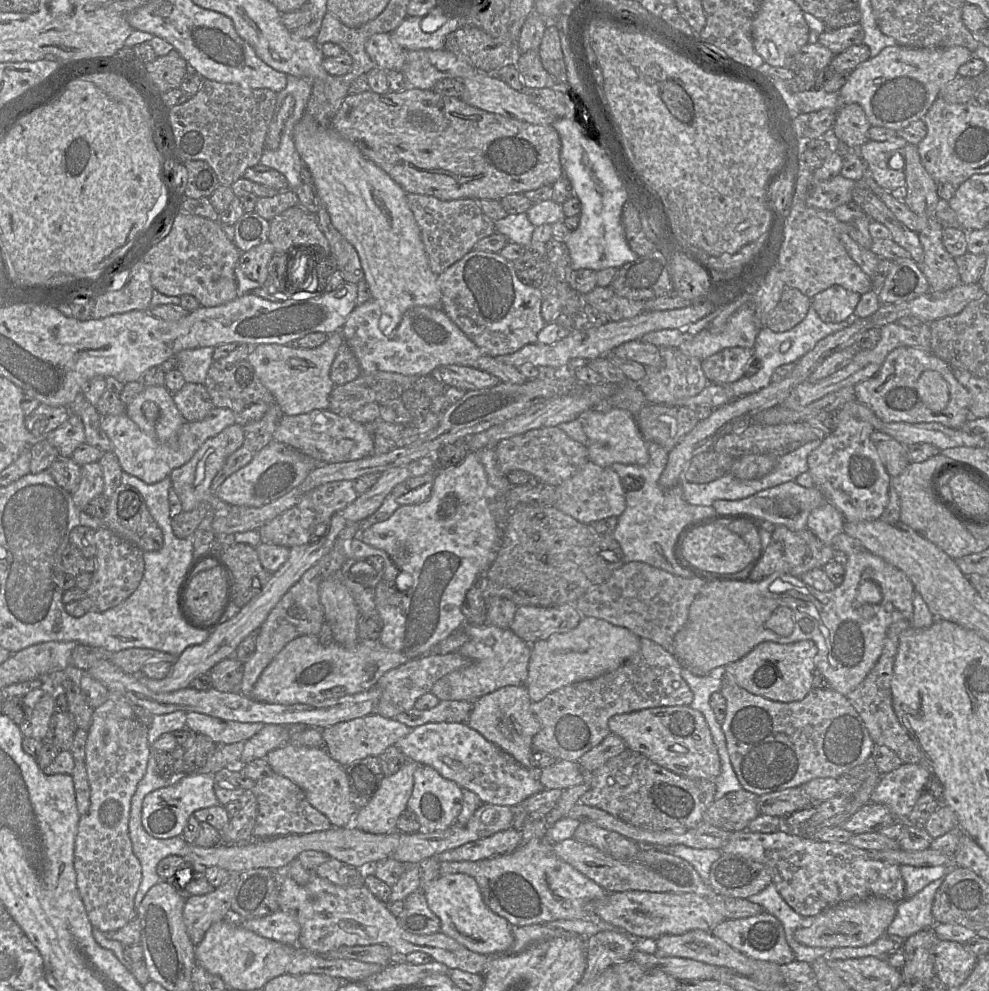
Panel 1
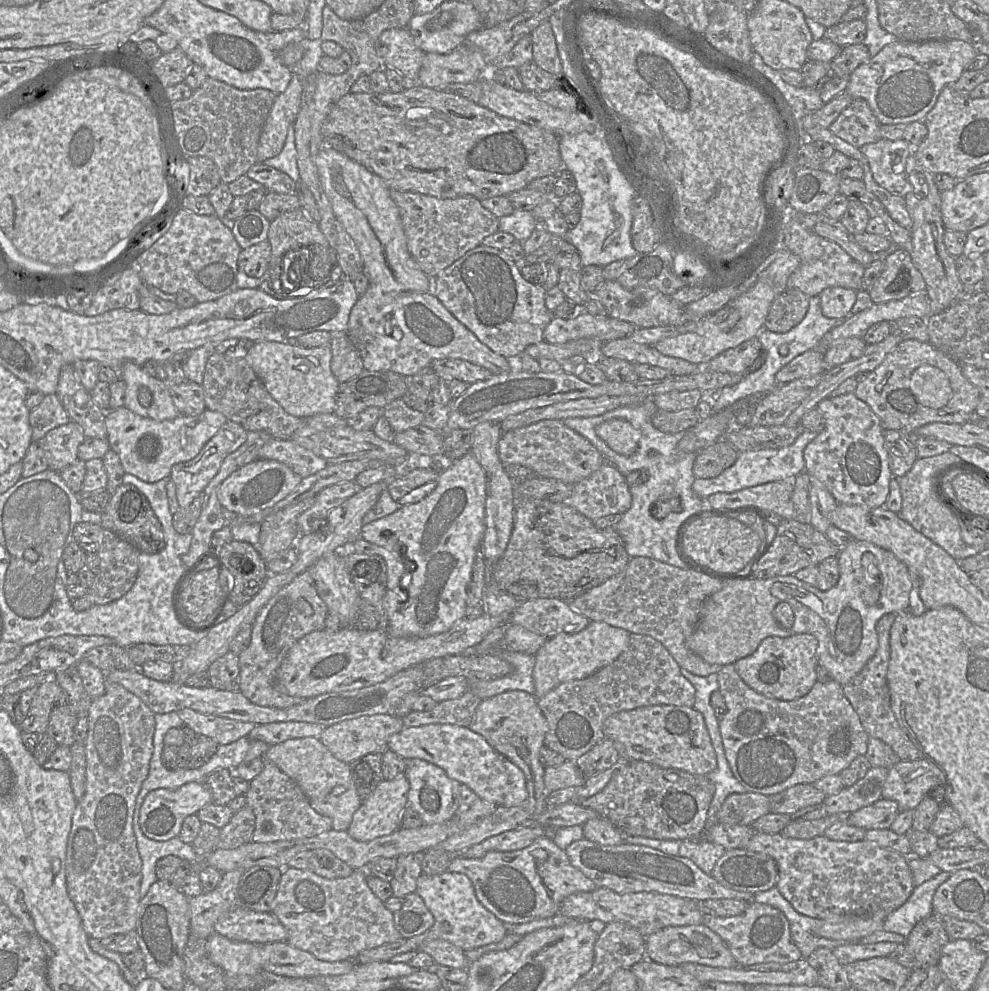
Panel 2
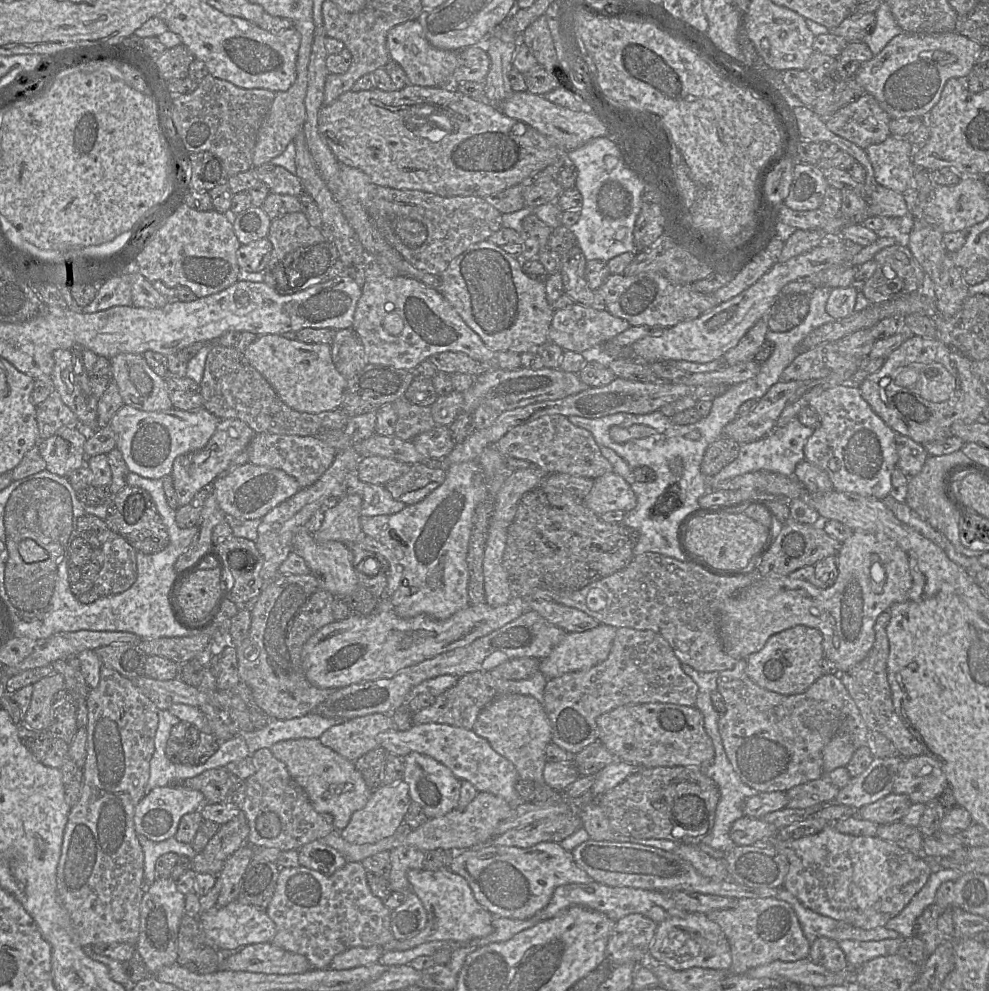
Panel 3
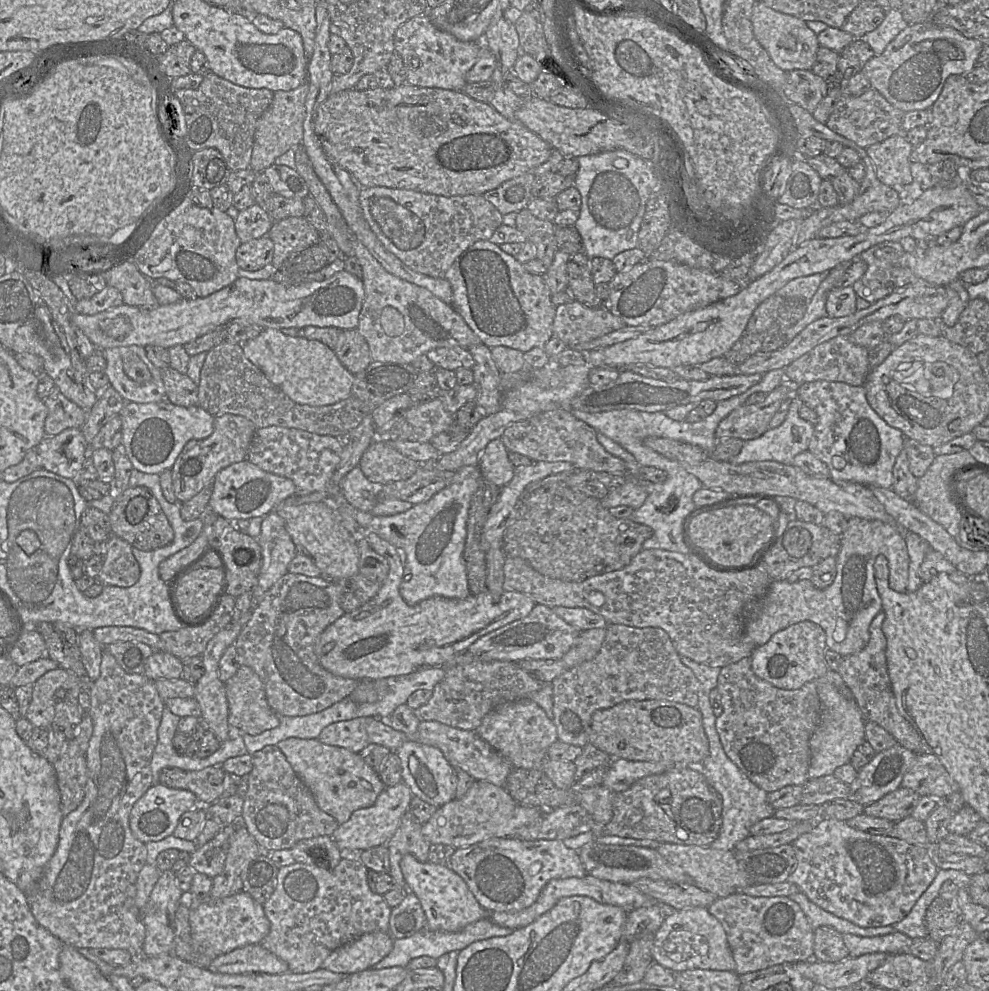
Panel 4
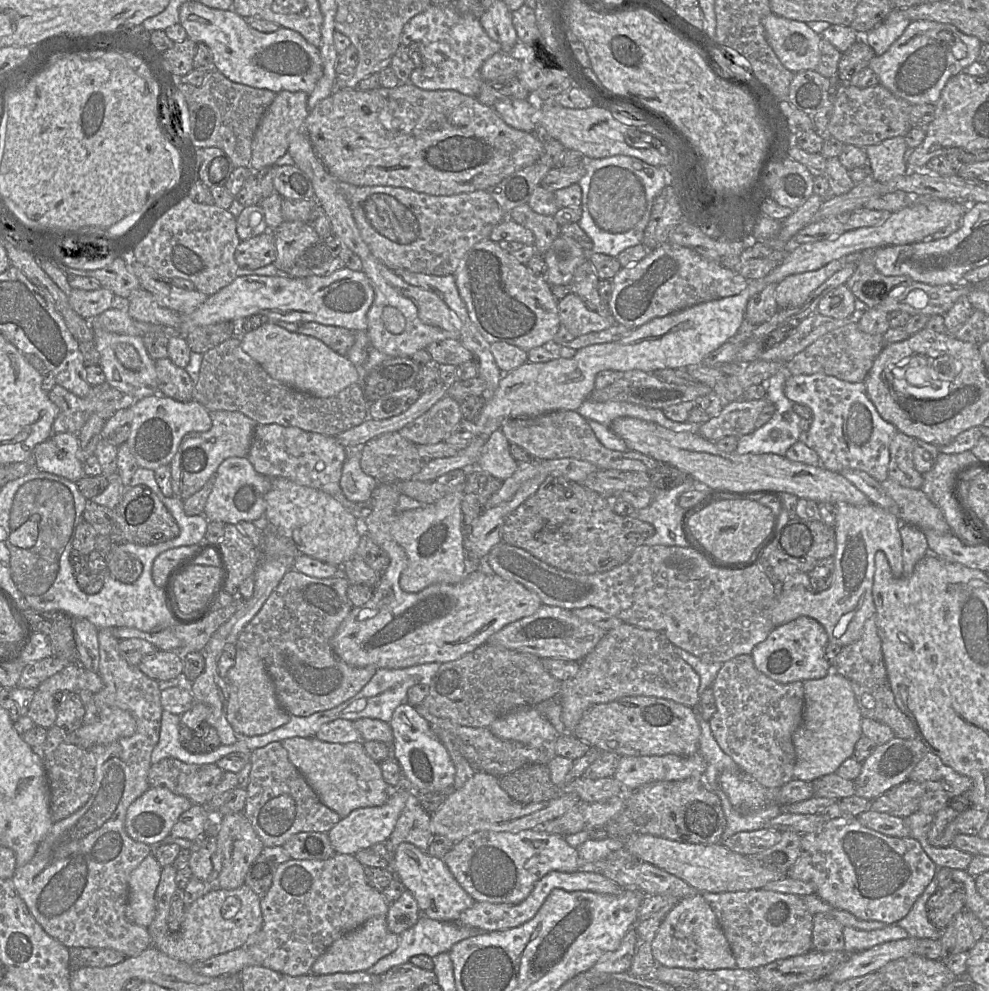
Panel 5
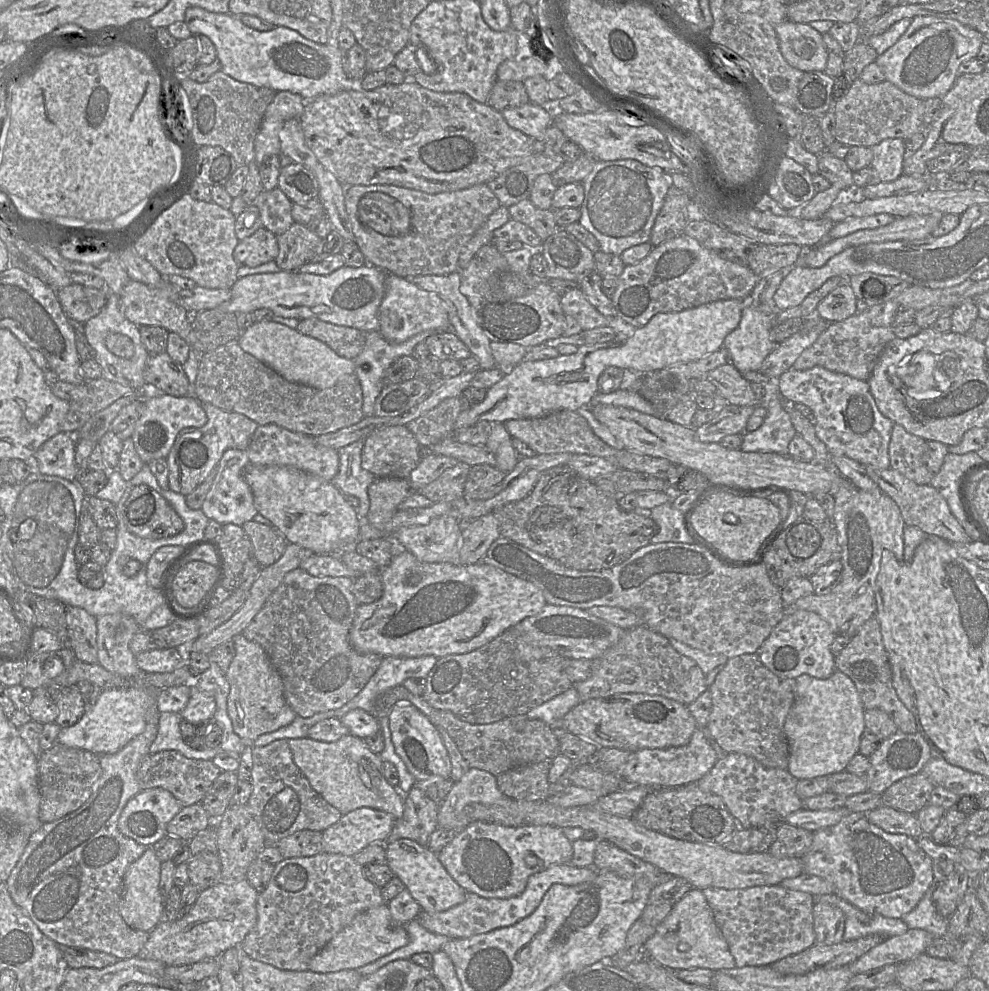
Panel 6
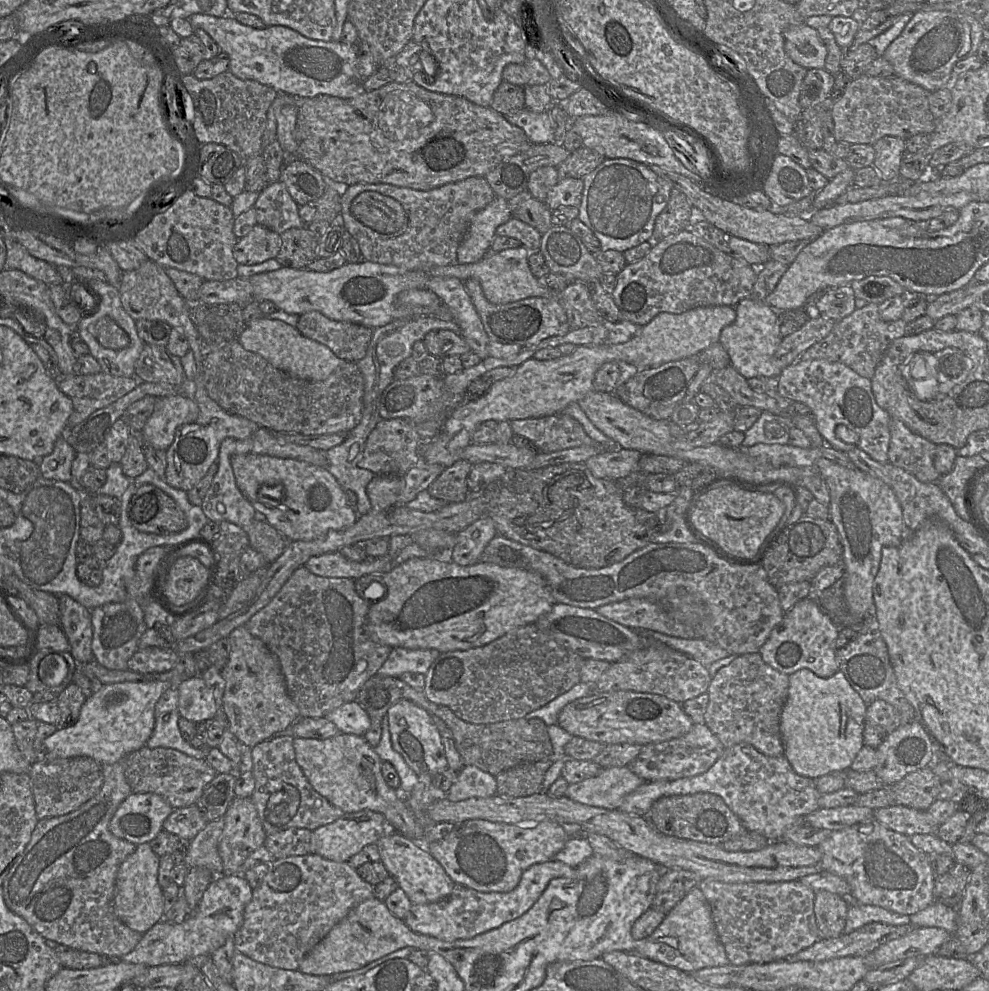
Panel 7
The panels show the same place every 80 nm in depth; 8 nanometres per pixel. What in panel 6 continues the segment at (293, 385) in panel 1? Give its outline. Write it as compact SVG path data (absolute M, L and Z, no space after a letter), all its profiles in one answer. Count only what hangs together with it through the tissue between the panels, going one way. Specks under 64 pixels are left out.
M272 320L255 322L241 333L238 344L242 350L254 356L286 380L317 389L330 388L342 376L355 373L354 360L339 356L318 339Z

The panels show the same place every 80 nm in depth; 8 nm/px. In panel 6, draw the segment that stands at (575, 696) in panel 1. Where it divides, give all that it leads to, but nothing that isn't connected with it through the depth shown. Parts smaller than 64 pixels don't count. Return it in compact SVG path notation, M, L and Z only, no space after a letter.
M645 625L625 630L614 646L606 650L599 658L592 660L591 676L585 681L573 683L572 687L577 690L580 702L607 698L620 693L644 693L671 698L684 705L694 702L708 689L707 675L704 674L697 662L677 652L666 636Z

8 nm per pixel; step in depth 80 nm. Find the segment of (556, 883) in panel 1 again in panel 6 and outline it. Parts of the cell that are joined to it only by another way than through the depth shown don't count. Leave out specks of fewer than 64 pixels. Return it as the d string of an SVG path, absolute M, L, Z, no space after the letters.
M473 822L456 833L437 856L453 880L467 893L507 899L522 894L531 875L553 865L570 864L573 847L560 827L511 827Z

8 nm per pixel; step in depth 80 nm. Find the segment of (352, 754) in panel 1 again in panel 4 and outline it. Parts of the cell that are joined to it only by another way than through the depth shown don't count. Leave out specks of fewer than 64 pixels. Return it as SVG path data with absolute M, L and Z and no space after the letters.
M358 717L326 726L317 738L321 743L338 746L359 753L370 744L367 726L374 717Z

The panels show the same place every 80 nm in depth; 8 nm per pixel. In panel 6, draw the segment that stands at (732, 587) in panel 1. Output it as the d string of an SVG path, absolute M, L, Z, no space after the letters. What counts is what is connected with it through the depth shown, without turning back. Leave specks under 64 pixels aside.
M841 477L841 487L833 497L835 499L835 508L831 520L835 524L838 541L842 548L840 557L843 565L841 581L826 595L813 593L799 598L791 606L785 607L785 614L796 610L812 611L824 618L836 635L855 636L862 625L876 614L874 585L880 571L882 551L887 549L895 555L897 560L904 561L904 528L906 524L898 505L891 497L885 493L872 494L861 490L845 477Z

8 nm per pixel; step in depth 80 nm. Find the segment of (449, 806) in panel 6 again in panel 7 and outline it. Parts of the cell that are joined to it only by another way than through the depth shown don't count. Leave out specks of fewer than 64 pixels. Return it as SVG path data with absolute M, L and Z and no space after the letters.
M465 765L457 774L446 797L452 802L469 798L487 798L497 793L496 778L473 765Z

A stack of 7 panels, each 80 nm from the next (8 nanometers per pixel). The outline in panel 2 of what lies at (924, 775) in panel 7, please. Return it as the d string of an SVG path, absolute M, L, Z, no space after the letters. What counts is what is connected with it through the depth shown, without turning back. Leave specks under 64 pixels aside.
M880 798L875 803L847 815L846 822L865 830L889 829L900 811L896 801Z

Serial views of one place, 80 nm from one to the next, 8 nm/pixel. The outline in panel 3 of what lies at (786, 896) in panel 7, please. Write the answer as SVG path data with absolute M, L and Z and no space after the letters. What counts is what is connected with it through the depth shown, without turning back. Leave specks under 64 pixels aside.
M741 898L733 908L710 911L706 915L721 927L729 942L732 964L727 972L732 975L743 975L751 968L774 961L794 962L809 956L811 944L804 936L795 911L783 900Z

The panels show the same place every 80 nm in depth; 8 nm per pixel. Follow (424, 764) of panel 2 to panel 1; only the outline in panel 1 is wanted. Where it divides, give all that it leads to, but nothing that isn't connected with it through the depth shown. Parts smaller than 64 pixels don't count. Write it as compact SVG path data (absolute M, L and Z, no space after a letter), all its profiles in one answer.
M417 765L414 783L407 809L412 811L421 826L420 831L434 832L449 828L457 822L463 804L462 788L455 782L442 777L434 768Z

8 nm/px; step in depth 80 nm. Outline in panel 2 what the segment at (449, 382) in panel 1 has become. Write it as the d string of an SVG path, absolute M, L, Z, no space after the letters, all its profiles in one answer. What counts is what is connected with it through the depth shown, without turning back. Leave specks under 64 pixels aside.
M436 359L430 365L438 376L448 383L456 379L470 385L492 375L486 368L461 359Z

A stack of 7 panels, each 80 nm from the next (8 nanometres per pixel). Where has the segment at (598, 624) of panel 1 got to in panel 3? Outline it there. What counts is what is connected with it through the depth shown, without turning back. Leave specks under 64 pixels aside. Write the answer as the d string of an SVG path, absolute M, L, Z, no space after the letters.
M600 624L583 632L568 632L547 657L539 660L538 671L550 680L603 662L616 631L613 626Z

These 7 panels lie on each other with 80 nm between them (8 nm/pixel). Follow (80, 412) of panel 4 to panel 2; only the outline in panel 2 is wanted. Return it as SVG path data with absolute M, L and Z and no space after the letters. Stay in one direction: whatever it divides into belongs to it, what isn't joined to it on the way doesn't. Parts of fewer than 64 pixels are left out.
M57 394L46 395L29 414L32 442L41 440L49 431L71 421Z

